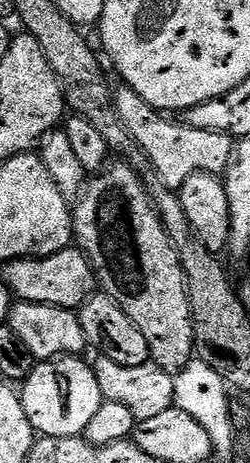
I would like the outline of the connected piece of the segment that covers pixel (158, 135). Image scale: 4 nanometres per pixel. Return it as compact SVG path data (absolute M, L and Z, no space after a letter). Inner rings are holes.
M118 84L112 90L113 109L123 127L133 139L133 144L145 152L147 160L153 164L156 180L162 181L168 189L180 191L183 183L196 173L224 174L233 159L234 138L219 131L201 131L180 120L168 121L164 112L154 109L151 103L143 100L131 86Z

